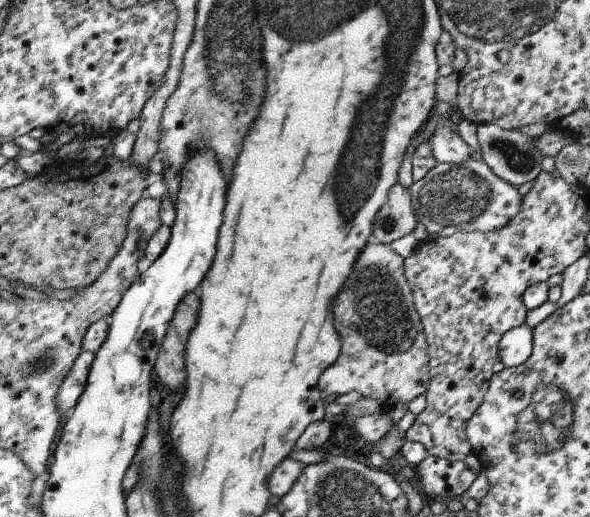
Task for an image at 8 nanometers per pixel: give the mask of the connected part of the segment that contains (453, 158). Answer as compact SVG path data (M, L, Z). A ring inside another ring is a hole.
M448 122L428 140L438 163L463 164L471 159L472 148L461 139L457 129Z

